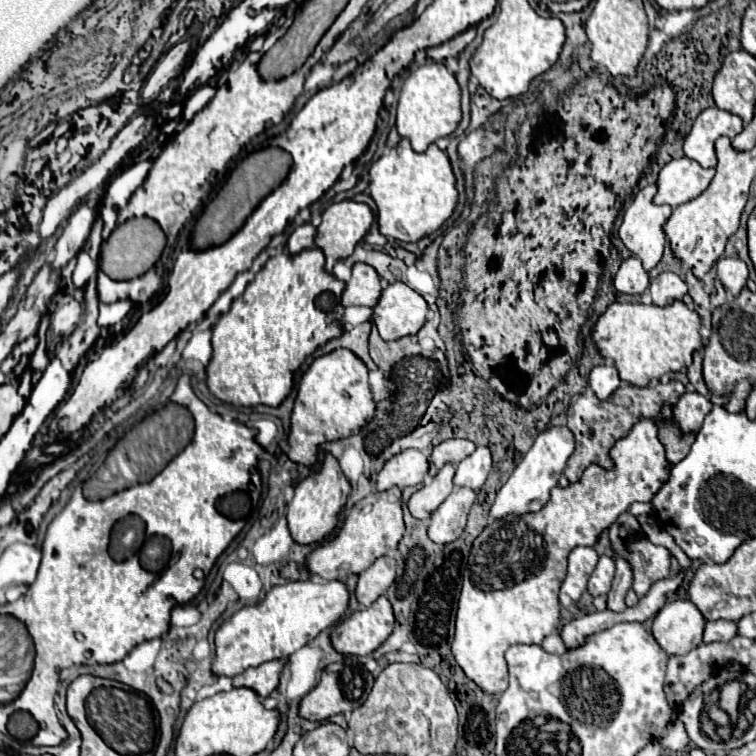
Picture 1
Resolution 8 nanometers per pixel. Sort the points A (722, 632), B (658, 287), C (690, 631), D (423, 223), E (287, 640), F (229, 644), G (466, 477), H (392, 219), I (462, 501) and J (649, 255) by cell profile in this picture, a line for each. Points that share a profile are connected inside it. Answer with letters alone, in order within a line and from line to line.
A
B
C
D H
E F
G
I
J

